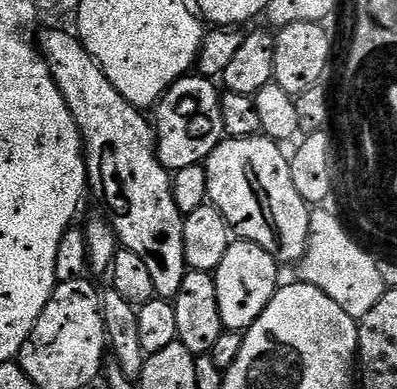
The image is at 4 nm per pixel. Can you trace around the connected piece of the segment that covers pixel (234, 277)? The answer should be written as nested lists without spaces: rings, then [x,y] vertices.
[[[245,240],[231,241],[228,252],[224,252],[224,260],[220,260],[218,269],[213,271],[216,284],[216,300],[220,304],[220,320],[228,330],[245,332],[268,308],[272,296],[280,288],[278,282],[280,263],[268,251],[260,248],[260,244],[252,244]]]

